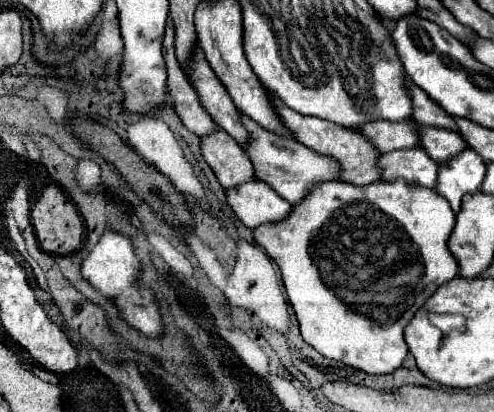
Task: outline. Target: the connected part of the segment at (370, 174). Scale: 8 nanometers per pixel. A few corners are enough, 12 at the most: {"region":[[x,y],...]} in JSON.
{"region":[[273,105],[295,139],[341,159],[355,185],[379,181],[381,151],[359,131]]}

